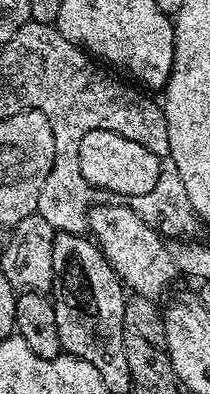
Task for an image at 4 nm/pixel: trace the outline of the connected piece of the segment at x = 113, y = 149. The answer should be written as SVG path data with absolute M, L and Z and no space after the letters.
M91 130L78 143L78 165L82 177L94 188L117 193L119 197L143 199L153 192L161 179L161 160L162 156L126 139L117 131Z

